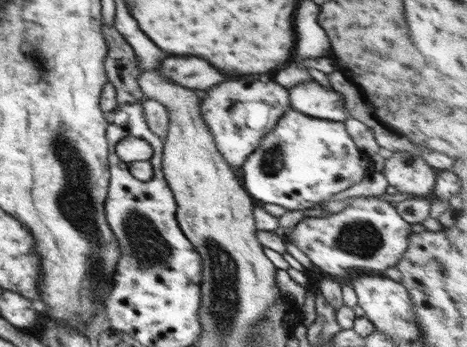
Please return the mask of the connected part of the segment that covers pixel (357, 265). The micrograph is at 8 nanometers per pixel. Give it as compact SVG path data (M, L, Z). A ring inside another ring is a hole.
M375 196L354 198L350 206L326 217L305 217L292 231L292 241L324 274L341 281L351 276L381 272L397 266L408 248L411 224L408 224L390 202Z

